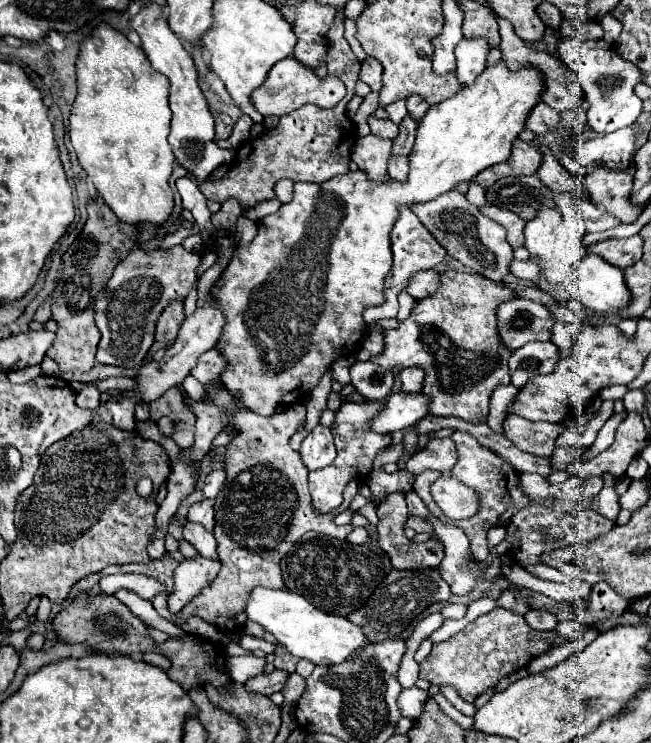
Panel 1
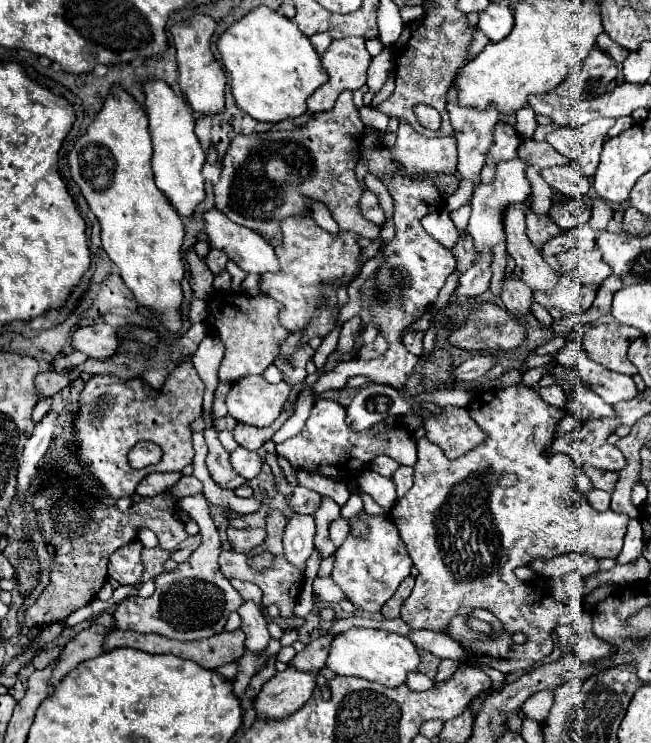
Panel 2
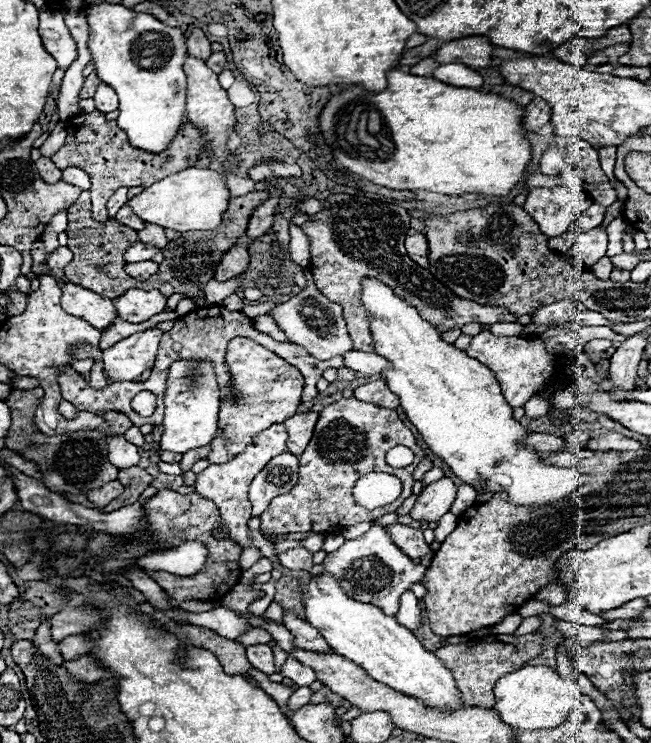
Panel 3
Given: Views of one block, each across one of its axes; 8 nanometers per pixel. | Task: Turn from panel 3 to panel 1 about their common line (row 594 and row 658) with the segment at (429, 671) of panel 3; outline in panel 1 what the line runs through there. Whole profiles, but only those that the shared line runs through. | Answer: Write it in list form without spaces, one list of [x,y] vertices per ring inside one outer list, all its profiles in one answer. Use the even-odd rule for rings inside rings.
[[[254,588],[246,604],[246,614],[252,622],[258,622],[268,632],[272,632],[276,640],[282,646],[286,646],[296,658],[306,658],[318,666],[342,664],[352,652],[370,644],[370,640],[364,636],[358,624],[342,616],[326,614],[314,608],[308,600],[304,600],[304,596],[298,596],[296,592],[290,592],[290,590]]]

